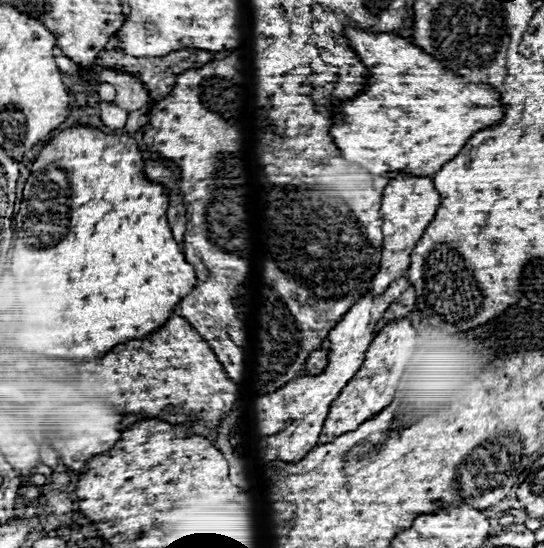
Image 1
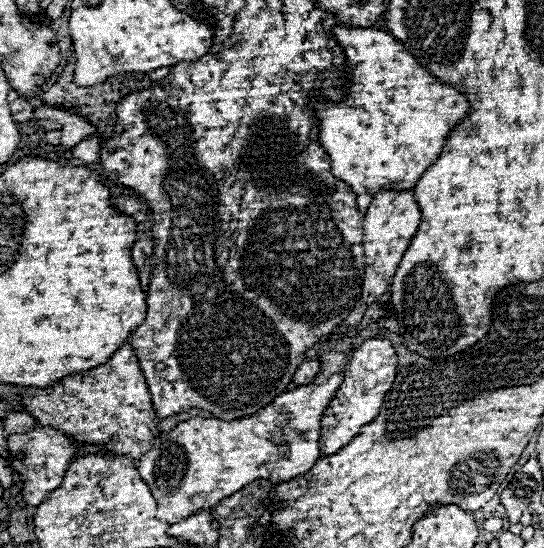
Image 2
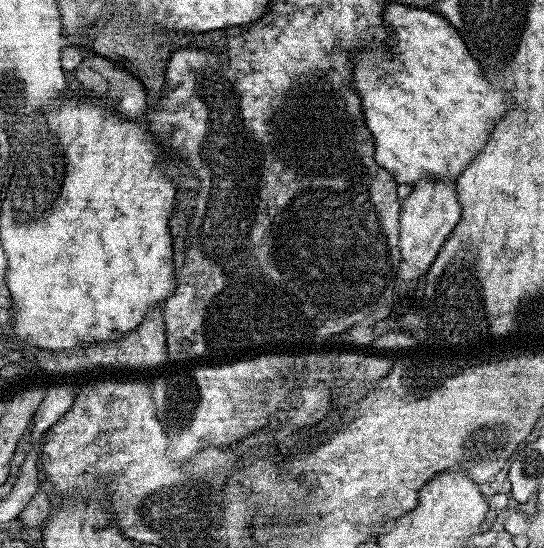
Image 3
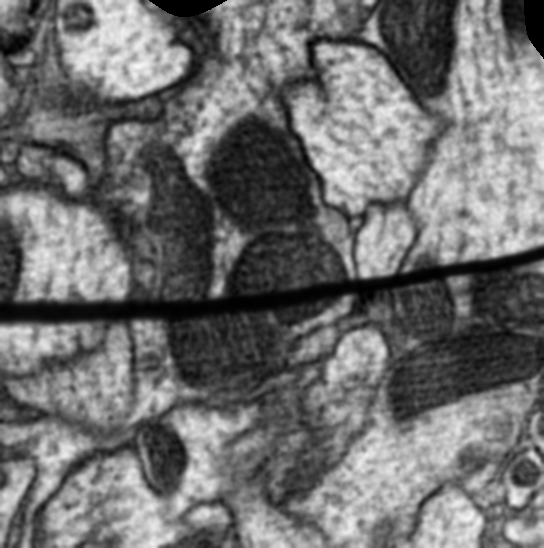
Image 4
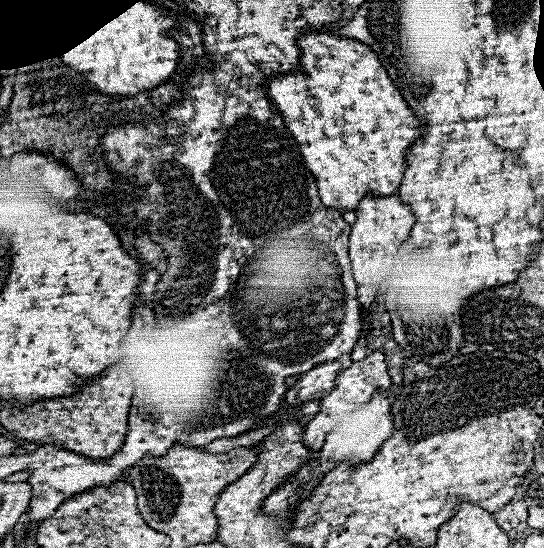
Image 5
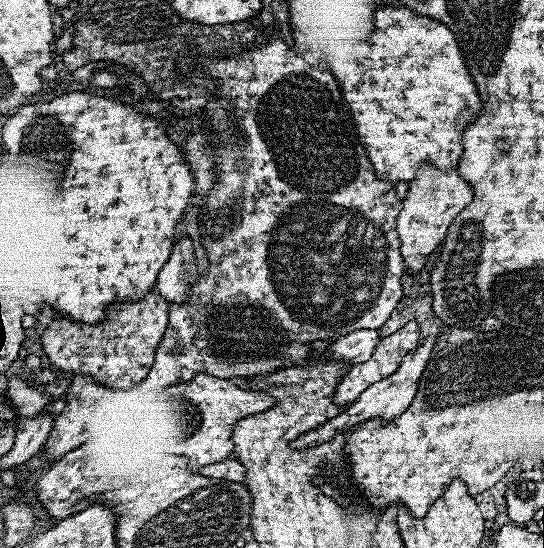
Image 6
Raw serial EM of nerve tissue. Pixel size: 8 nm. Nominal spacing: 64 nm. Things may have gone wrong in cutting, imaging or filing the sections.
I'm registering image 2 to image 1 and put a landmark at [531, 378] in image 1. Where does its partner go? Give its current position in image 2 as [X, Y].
[505, 406]

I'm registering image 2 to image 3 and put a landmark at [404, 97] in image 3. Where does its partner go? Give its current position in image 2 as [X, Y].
[356, 112]

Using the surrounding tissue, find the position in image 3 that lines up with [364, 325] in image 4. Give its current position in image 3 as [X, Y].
[399, 330]

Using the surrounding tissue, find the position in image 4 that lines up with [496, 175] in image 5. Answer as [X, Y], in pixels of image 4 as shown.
[505, 177]

